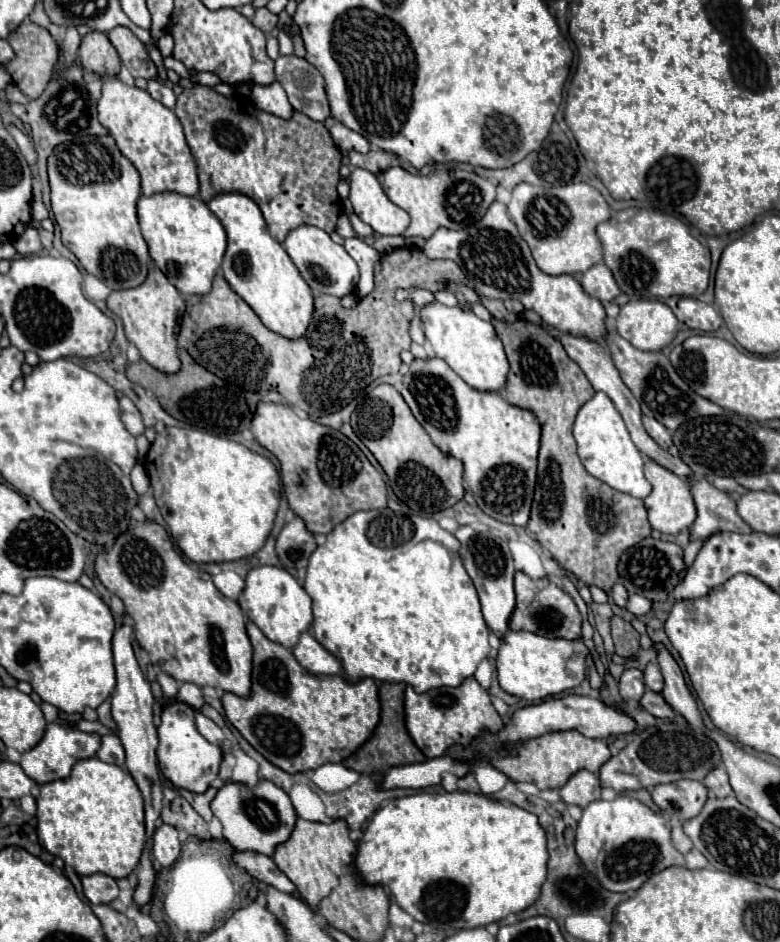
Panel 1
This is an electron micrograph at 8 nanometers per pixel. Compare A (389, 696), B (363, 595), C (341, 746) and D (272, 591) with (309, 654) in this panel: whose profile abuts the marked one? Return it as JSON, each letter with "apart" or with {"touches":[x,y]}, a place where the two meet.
{"A":"apart","B":{"touches":[328,650]},"C":{"touches":[311,671]},"D":{"touches":[299,639]}}

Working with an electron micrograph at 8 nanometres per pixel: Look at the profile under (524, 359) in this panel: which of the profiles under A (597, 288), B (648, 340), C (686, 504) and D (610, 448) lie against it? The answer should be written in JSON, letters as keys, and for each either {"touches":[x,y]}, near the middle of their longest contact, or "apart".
{"A":"apart","B":"apart","C":{"touches":[647,514]},"D":{"touches":[584,465]}}

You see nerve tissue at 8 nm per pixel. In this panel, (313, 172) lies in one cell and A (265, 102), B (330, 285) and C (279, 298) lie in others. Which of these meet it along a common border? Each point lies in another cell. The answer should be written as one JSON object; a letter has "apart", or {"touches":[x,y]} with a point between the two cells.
{"A":{"touches":[273,113]},"B":{"touches":[306,223]},"C":{"touches":[258,207]}}

